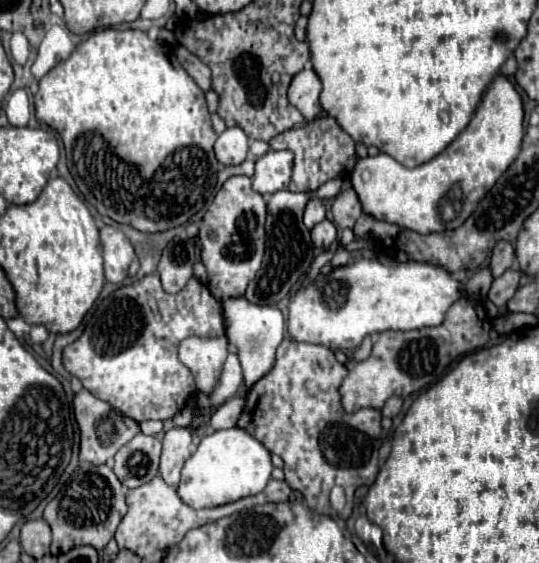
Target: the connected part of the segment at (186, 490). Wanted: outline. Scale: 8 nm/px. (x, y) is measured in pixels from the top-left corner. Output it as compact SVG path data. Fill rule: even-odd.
M240 427L214 431L206 435L196 453L184 463L182 481L178 485L178 495L194 509L202 507L220 507L226 503L234 503L238 499L258 495L270 481L274 465L270 459L270 451L250 433Z

